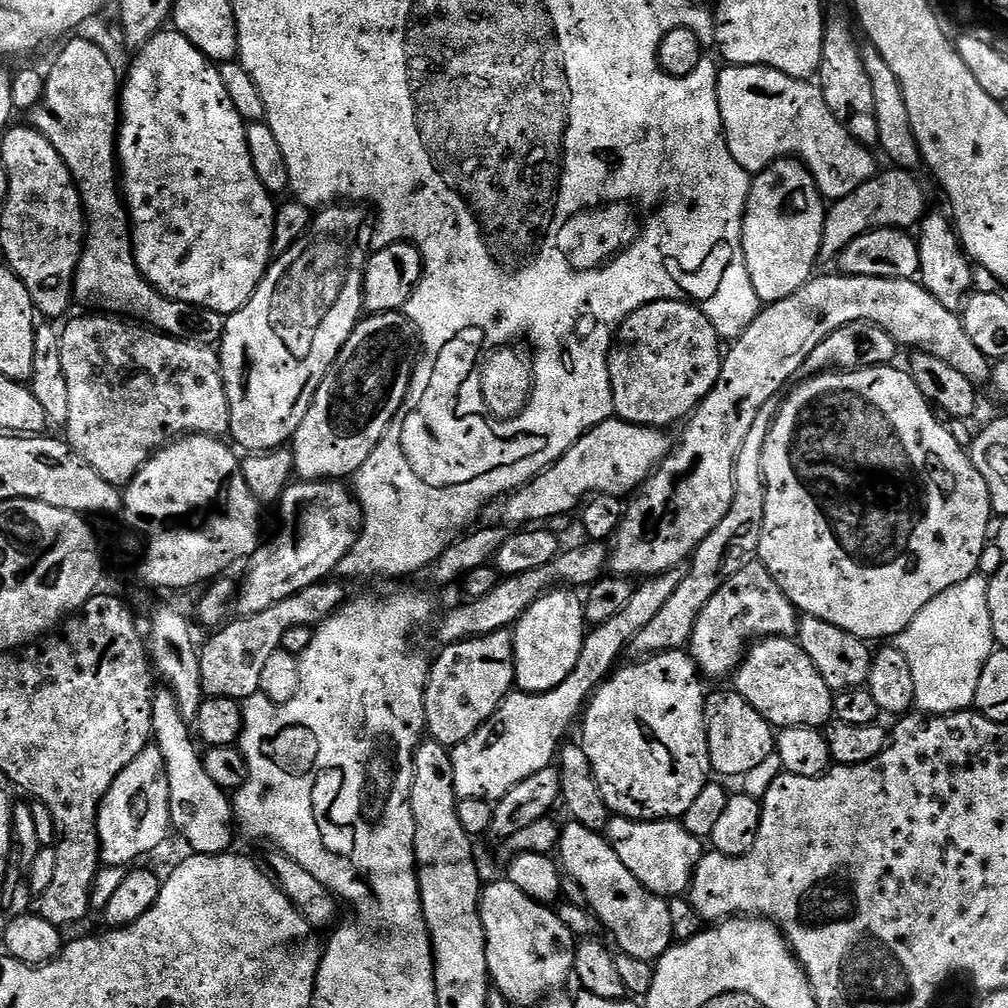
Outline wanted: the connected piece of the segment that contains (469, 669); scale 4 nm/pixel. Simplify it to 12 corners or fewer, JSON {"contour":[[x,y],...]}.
{"contour":[[508,630],[439,649],[427,735],[465,744],[514,688]]}

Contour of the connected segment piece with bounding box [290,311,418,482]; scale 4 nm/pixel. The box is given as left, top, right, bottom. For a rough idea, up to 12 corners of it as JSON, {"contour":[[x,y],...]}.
{"contour":[[365,315],[290,441],[301,481],[355,477],[406,398],[418,333]]}

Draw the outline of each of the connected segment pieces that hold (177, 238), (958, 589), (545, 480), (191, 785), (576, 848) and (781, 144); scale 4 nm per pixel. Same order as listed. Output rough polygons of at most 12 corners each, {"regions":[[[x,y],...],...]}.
{"regions":[[[157,32],[116,155],[140,273],[227,318],[277,205],[220,69]],[[977,574],[895,637],[929,716],[971,709],[996,639]],[[619,418],[503,497],[505,525],[627,497],[672,451]],[[167,686],[152,693],[152,740],[170,818],[197,856],[225,855],[233,801],[206,774]],[[560,830],[558,860],[617,949],[655,962],[676,932],[601,833]],[[716,76],[728,149],[755,174],[808,167],[828,202],[877,175],[811,79]]]}

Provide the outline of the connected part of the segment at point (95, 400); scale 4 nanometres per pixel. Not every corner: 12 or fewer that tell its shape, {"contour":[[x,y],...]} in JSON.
{"contour":[[111,314],[60,332],[66,442],[126,486],[229,435],[215,347]]}

